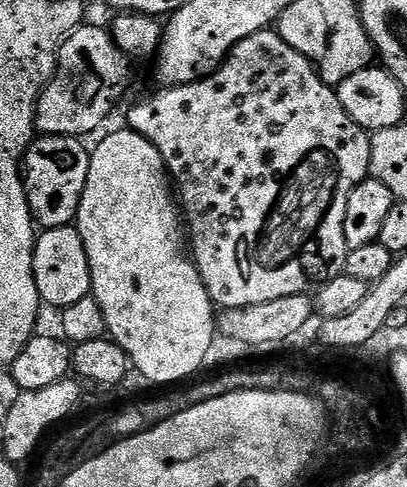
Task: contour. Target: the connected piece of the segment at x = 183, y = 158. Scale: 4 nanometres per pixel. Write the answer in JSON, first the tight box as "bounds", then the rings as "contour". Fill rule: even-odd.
{"bounds":[127,29,371,310],"contour":[[[272,29],[261,30],[234,46],[229,57],[208,76],[198,78],[191,84],[171,86],[160,92],[162,94],[157,94],[154,98],[145,98],[130,108],[127,126],[151,144],[155,144],[159,156],[163,156],[165,168],[175,183],[179,206],[187,223],[187,238],[191,243],[193,263],[197,265],[197,271],[209,297],[218,307],[226,310],[248,308],[296,294],[308,295],[314,288],[326,286],[328,282],[345,273],[345,261],[350,248],[347,236],[343,236],[343,219],[347,216],[347,199],[351,197],[351,192],[362,180],[370,177],[371,134],[359,124],[355,124],[351,116],[347,116],[336,89],[328,86],[319,77],[312,62],[295,52],[291,44],[281,39],[280,33]]]}

